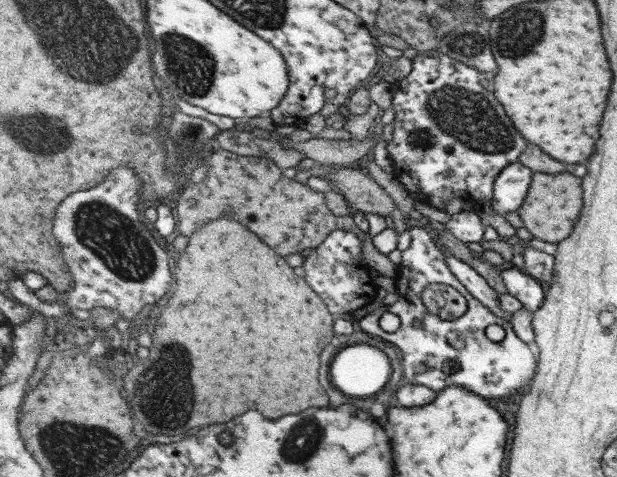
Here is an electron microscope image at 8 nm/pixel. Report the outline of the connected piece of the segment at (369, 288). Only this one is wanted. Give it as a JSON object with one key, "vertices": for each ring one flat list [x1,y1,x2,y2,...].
{"vertices":[[336,230,316,249,316,253,308,256,304,262,307,280,327,302,331,313,354,313,377,300,379,287,364,257,364,246,366,245,358,234]]}

